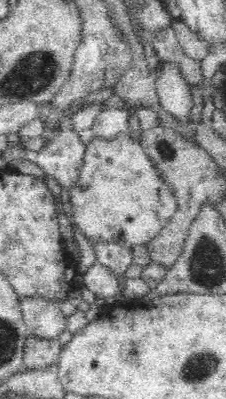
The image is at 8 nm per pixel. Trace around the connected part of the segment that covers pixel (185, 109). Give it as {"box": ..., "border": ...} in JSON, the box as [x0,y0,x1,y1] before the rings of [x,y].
{"box":[155,63,193,122],"border":[[[164,63],[161,78],[155,84],[160,103],[180,121],[186,122],[193,107],[192,89],[174,66]]]}

